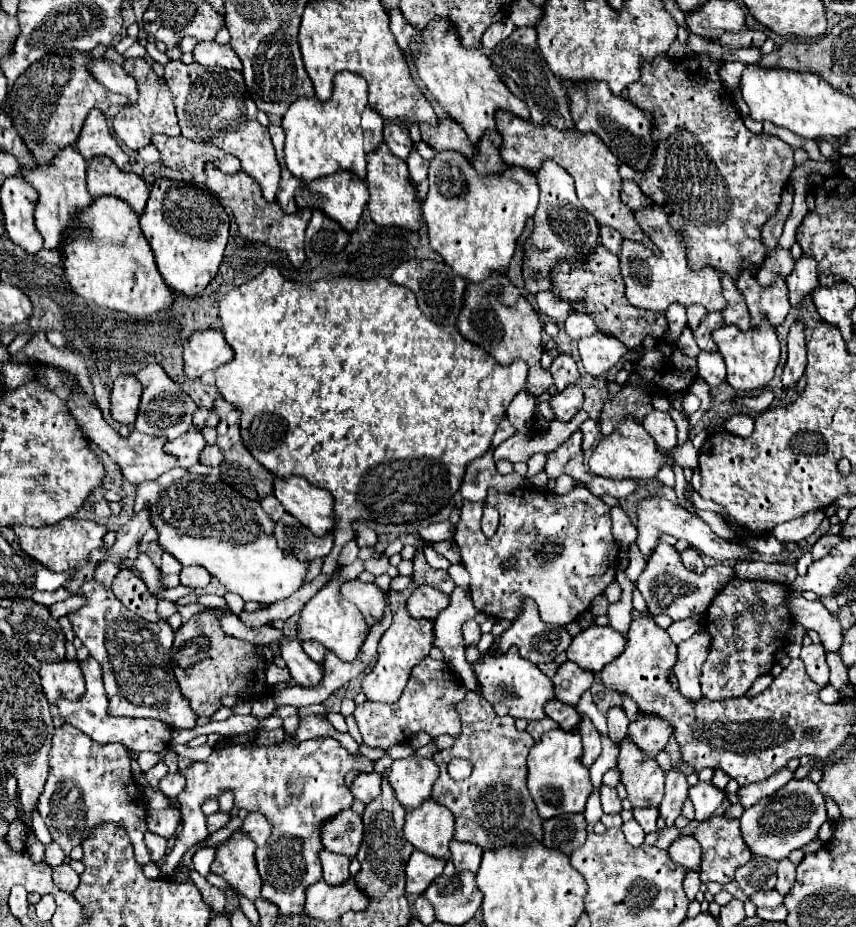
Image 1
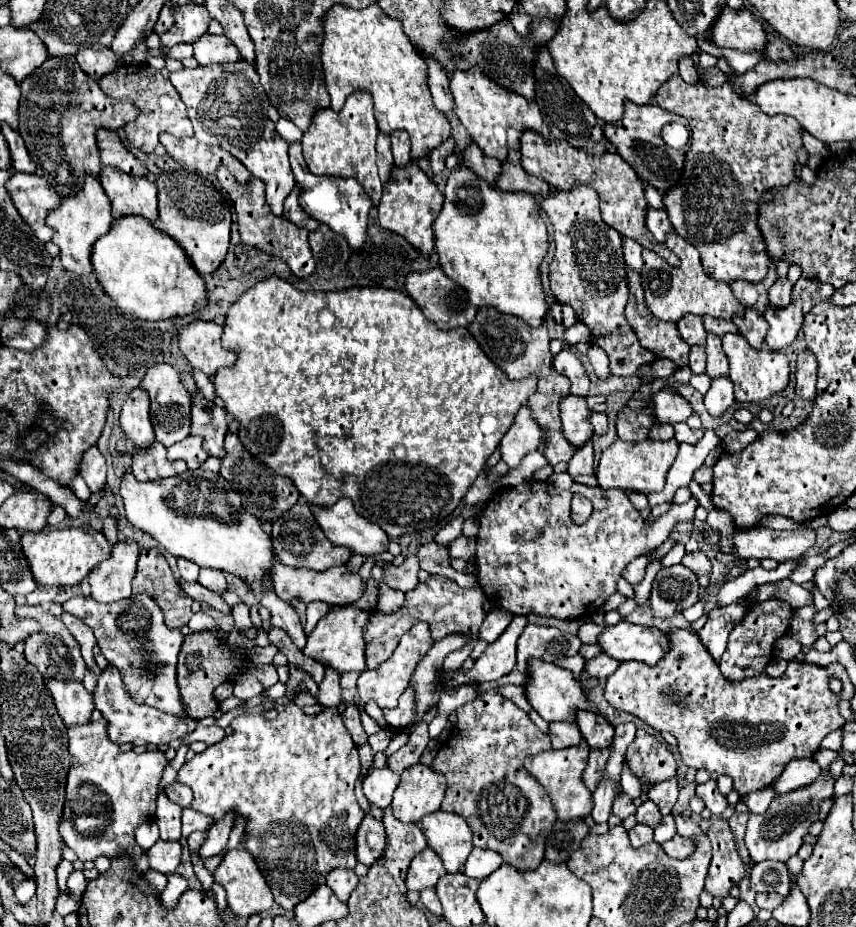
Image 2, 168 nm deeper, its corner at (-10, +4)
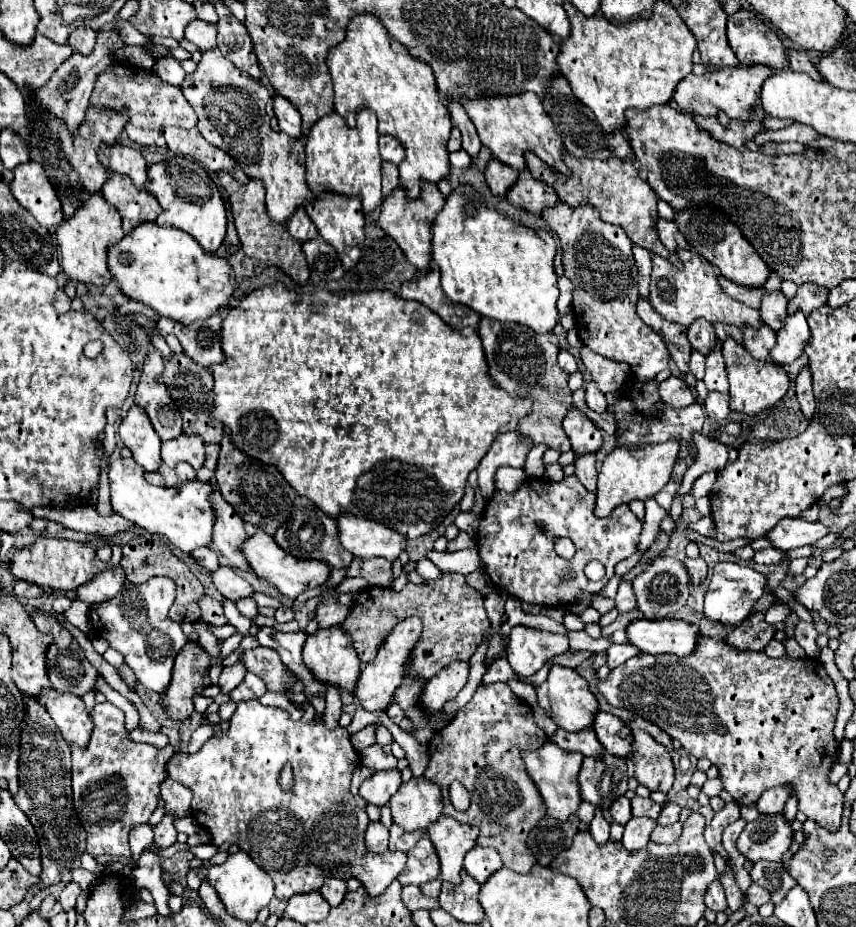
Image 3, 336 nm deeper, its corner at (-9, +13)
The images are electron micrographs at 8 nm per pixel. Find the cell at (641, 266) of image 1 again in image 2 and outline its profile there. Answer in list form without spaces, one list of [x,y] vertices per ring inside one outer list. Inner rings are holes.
[[[669,234],[665,244],[669,244],[669,250],[673,250],[679,256],[679,260],[681,260],[679,268],[669,266],[663,258],[659,258],[651,250],[643,250],[645,266],[643,266],[643,272],[641,272],[641,280],[643,280],[647,308],[653,312],[655,318],[667,320],[667,322],[679,322],[685,314],[695,314],[695,316],[701,316],[701,318],[703,316],[713,316],[713,318],[721,318],[721,320],[731,320],[735,314],[743,316],[745,308],[731,294],[729,284],[713,280],[703,270],[701,260],[699,260],[699,252],[691,244],[687,244],[677,234]]]

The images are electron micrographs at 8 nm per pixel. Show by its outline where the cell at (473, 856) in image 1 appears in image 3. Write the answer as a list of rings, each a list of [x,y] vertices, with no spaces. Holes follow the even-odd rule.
[[[472,847],[466,853],[464,859],[464,869],[478,881],[484,883],[494,871],[498,871],[502,867],[502,859],[498,855],[498,851],[494,851],[492,847]]]

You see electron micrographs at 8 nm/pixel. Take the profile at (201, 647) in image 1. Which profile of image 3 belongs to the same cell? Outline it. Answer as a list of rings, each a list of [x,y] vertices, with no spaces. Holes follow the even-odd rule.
[[[188,641],[176,655],[170,687],[162,693],[162,701],[172,719],[188,719],[194,711],[194,695],[200,695],[212,681],[208,675],[210,655],[196,641]]]

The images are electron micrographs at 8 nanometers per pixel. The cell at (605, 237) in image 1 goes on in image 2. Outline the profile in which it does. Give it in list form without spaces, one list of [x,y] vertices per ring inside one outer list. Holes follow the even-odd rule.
[[[625,238],[623,252],[625,252],[625,262],[627,262],[627,266],[629,266],[631,270],[635,270],[635,272],[641,272],[641,268],[643,268],[643,256],[641,256],[643,248],[641,248],[641,244],[635,244],[635,240],[627,240],[627,238]]]

